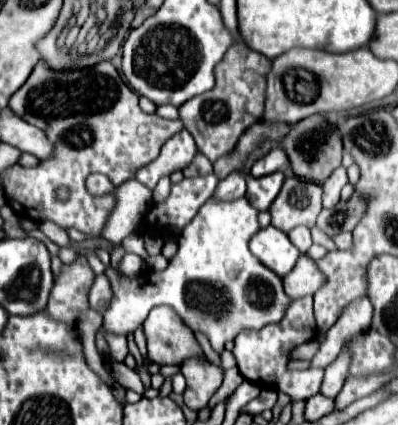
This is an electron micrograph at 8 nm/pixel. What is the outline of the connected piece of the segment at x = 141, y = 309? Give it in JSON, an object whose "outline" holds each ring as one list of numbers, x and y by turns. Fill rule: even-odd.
{"outline":[[245,197,231,203,209,199,199,209,197,217,183,229,179,249,163,273,127,279,119,277,109,267,105,275,109,277,115,295,103,315,105,331,127,335,147,319,153,307,171,305,185,325,193,331,205,333,215,353,221,353,227,335,231,341,243,329,261,329,269,323,281,321,289,305,281,279,249,253,249,237,253,237,259,227,257,213,259,211,253,209],[183,237,193,237,195,247,183,247]]}

